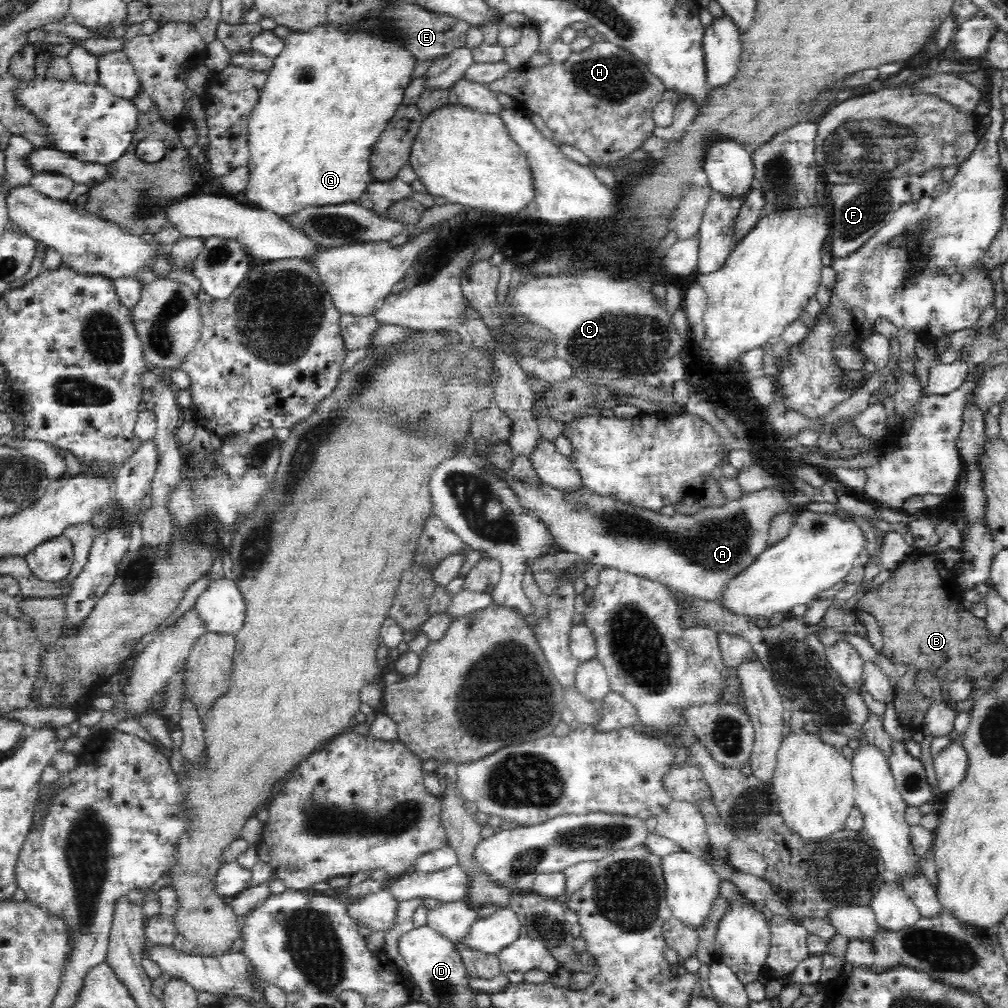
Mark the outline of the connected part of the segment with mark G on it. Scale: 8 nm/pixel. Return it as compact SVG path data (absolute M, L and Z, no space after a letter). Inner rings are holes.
M318 25L315 26L312 30L303 33L290 33L284 40L285 48L282 50L282 53L274 59L274 64L272 66L272 70L270 70L269 75L267 76L267 82L264 86L264 89L260 92L260 98L258 98L258 103L254 106L254 109L250 112L248 116L248 142L246 142L246 147L248 147L248 165L250 177L248 180L248 185L245 187L243 191L246 194L246 200L248 202L252 202L252 204L256 204L258 208L262 208L262 210L274 212L278 216L282 218L286 218L287 216L292 216L294 213L300 212L300 210L307 209L309 206L330 206L330 205L341 205L345 202L354 202L358 201L362 194L368 188L368 184L373 182L372 176L370 174L370 163L369 158L372 155L372 147L376 144L376 141L379 139L379 136L384 132L384 129L388 125L388 122L394 117L394 112L398 110L398 108L403 104L403 95L405 89L411 84L412 74L415 70L415 59L408 53L404 48L400 48L400 44L398 42L386 42L386 40L382 40L382 38L372 38L370 34L342 34L340 30L336 29L336 27L332 25Z

